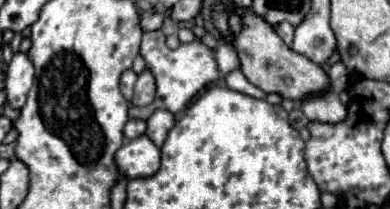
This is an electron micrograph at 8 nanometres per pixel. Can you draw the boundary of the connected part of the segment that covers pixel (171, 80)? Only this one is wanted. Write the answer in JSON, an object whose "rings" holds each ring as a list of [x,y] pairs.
{"rings":[[[151,31],[151,33],[143,35],[141,55],[143,55],[147,67],[151,69],[151,73],[157,77],[157,97],[155,97],[155,101],[151,105],[129,107],[129,119],[143,119],[145,121],[157,109],[167,109],[171,113],[179,113],[189,105],[189,101],[199,91],[203,91],[207,85],[215,83],[221,77],[215,57],[213,55],[205,55],[205,43],[199,41],[199,39],[195,39],[191,43],[181,43],[177,49],[169,49],[165,45],[163,33]]]}

